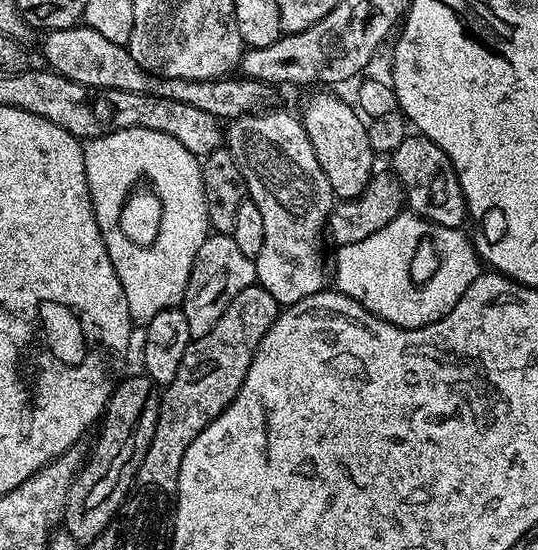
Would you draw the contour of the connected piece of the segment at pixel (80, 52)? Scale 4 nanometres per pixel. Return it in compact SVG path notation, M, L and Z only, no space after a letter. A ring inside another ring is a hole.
M84 23L72 25L68 29L50 29L43 34L44 57L47 68L60 73L74 83L82 83L91 89L113 89L114 91L134 91L151 97L174 99L178 103L190 103L198 111L206 111L217 119L235 119L247 113L263 110L272 101L273 86L263 81L251 81L243 75L229 75L215 81L190 81L155 77L147 73L141 65L128 54L125 46L112 43L98 31L89 29Z

